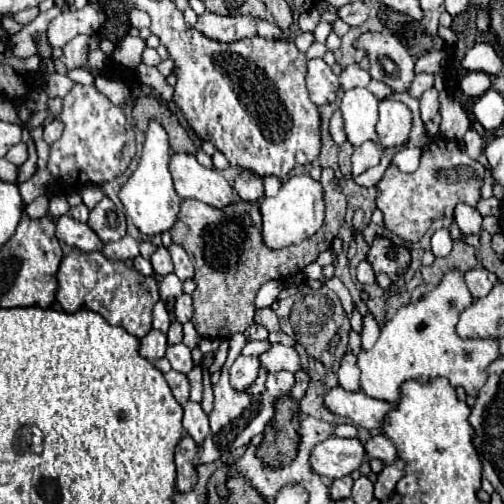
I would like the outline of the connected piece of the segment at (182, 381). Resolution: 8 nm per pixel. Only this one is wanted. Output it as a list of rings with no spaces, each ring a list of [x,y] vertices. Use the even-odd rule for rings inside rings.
[[[171,370],[171,372],[165,374],[165,380],[167,380],[167,384],[169,384],[169,388],[171,388],[173,396],[175,396],[175,400],[183,406],[189,400],[189,380],[187,380],[187,376],[181,374],[181,372]]]

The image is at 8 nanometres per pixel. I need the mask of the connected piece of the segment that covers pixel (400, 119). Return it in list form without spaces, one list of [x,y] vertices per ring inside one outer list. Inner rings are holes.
[[[381,100],[379,102],[377,132],[385,148],[401,146],[409,138],[411,128],[413,128],[413,114],[403,102],[399,100]]]

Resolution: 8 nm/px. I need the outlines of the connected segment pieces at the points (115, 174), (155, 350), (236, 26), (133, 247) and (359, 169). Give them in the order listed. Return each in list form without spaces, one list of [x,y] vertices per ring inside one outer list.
[[[75,84],[63,98],[59,120],[63,122],[63,134],[51,144],[47,162],[47,170],[51,172],[51,190],[61,190],[61,194],[65,194],[69,186],[69,192],[79,192],[87,184],[101,186],[123,176],[137,152],[135,134],[123,110],[115,106],[103,92],[99,92],[95,84]]]
[[[151,330],[147,336],[143,336],[141,340],[141,346],[139,346],[139,354],[147,360],[153,360],[153,358],[163,358],[165,356],[165,348],[167,348],[167,338],[161,330]]]
[[[205,12],[197,18],[195,28],[219,42],[235,42],[255,36],[255,18],[251,16],[219,16]]]
[[[123,236],[119,242],[107,242],[103,244],[103,250],[105,258],[109,260],[133,260],[139,256],[139,242],[133,240],[131,236]]]
[[[363,142],[359,148],[355,148],[351,162],[353,162],[353,176],[363,174],[367,168],[377,166],[381,160],[381,150],[373,142]]]

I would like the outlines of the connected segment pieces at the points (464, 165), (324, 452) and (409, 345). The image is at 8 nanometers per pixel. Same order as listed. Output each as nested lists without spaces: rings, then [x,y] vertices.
[[[443,136],[433,138],[433,142],[423,150],[421,166],[413,174],[399,172],[393,164],[387,168],[385,176],[377,184],[377,208],[383,212],[387,228],[407,240],[419,242],[429,226],[439,218],[451,218],[459,202],[475,206],[479,202],[479,186],[483,182],[483,166],[467,156],[461,146]]]
[[[331,436],[311,450],[309,464],[311,470],[329,480],[341,478],[357,470],[363,462],[365,450],[357,438],[337,438]]]
[[[453,270],[445,274],[441,284],[425,294],[417,304],[409,304],[397,310],[393,320],[385,324],[381,336],[373,350],[359,352],[357,366],[361,370],[361,390],[379,400],[395,404],[399,400],[399,386],[407,378],[429,380],[443,376],[451,382],[453,388],[463,386],[467,394],[477,396],[487,374],[487,366],[499,356],[497,340],[461,340],[455,334],[455,324],[461,310],[473,302],[473,296],[467,290],[463,274]]]

